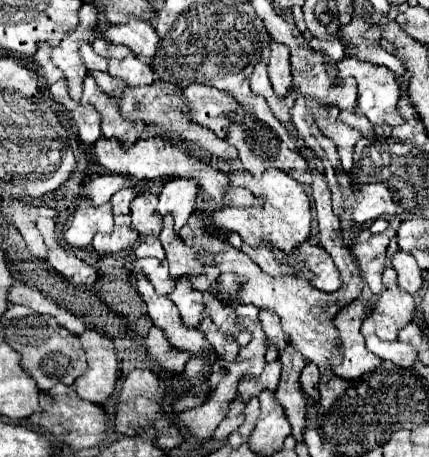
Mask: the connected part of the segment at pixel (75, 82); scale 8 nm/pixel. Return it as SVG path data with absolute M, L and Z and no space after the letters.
M78 25L76 31L68 33L62 39L62 43L52 49L52 61L54 61L56 67L60 67L64 71L64 77L66 77L68 87L70 87L70 97L74 101L80 101L80 97L82 97L82 81L84 81L80 77L86 77L86 73L80 75L80 55L78 55L78 49L80 49L80 45L84 41L92 39L92 33L94 33L94 29L88 29L88 31L80 33L80 25Z

